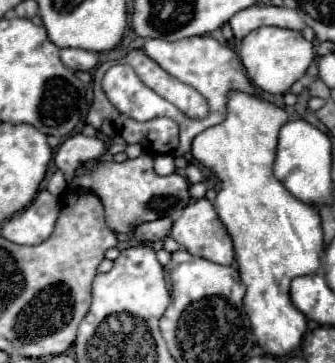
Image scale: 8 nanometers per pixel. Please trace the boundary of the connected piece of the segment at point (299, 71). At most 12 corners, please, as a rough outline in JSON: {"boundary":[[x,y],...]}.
{"boundary":[[252,30],[240,46],[248,78],[284,94],[314,60],[300,32]]}

